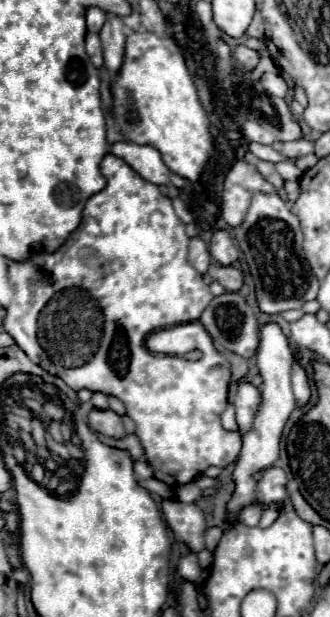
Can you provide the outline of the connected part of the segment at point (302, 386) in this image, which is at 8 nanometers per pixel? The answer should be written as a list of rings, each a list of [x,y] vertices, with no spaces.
[[[294,361],[294,369],[292,369],[292,385],[294,385],[294,395],[296,395],[296,403],[302,407],[308,397],[310,397],[310,389],[308,389],[308,379],[304,369]]]

